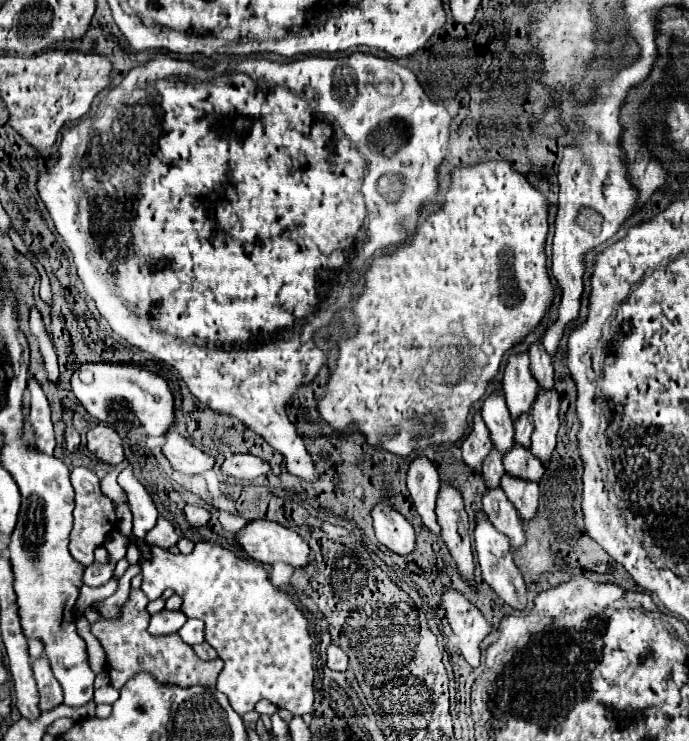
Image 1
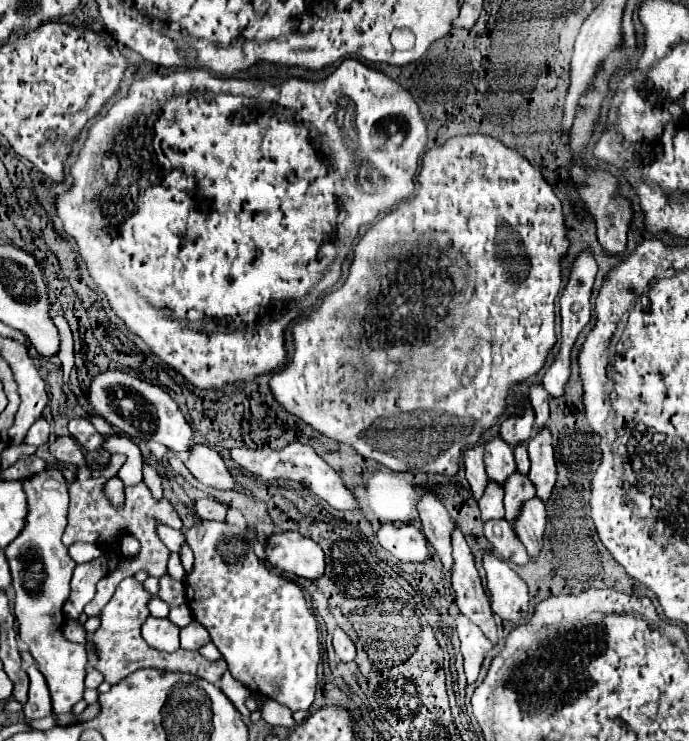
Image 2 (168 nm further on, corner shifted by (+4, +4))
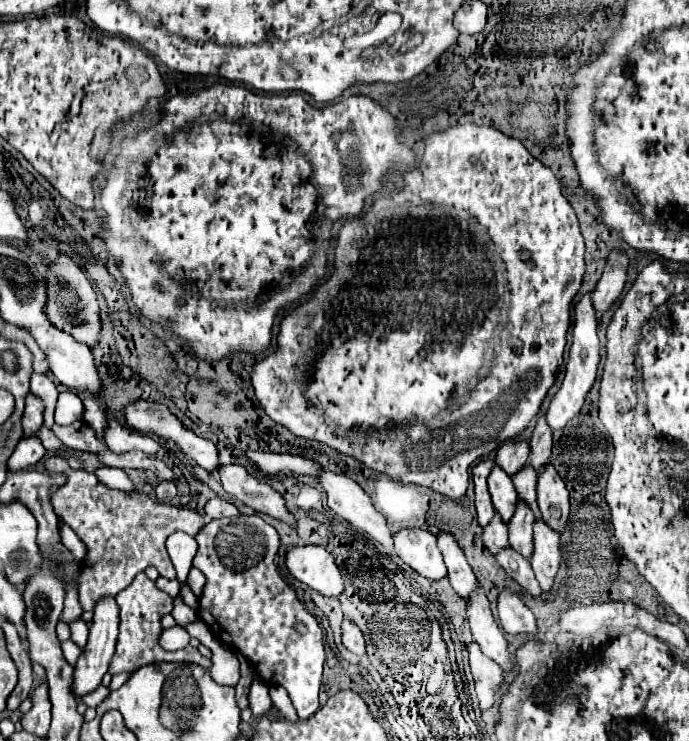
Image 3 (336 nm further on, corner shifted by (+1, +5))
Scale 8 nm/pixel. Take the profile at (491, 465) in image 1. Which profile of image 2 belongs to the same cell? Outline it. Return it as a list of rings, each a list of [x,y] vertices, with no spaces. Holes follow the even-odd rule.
[[[490,482],[482,500],[478,502],[480,506],[480,512],[482,512],[482,522],[488,522],[488,520],[502,520],[504,518],[504,506],[502,506],[502,496],[504,496],[504,490]]]

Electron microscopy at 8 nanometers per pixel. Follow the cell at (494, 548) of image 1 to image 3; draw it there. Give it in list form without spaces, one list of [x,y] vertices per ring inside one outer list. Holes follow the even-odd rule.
[[[503,587],[497,599],[497,611],[499,611],[499,619],[501,619],[501,627],[511,633],[535,633],[535,615],[533,611],[525,605],[525,601],[511,591],[509,587]]]

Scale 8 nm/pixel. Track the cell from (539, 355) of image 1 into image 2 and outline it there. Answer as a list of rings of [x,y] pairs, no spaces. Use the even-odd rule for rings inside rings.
[[[542,384],[530,386],[530,402],[532,402],[534,414],[536,414],[534,430],[540,432],[542,428],[546,428],[548,416],[550,416],[550,412],[548,412],[548,392],[542,388]]]

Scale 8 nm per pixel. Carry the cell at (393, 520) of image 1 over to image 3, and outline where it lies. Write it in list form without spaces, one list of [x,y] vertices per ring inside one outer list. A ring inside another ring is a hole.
[[[399,529],[393,533],[395,553],[417,573],[427,579],[441,579],[447,575],[437,539],[425,529]]]

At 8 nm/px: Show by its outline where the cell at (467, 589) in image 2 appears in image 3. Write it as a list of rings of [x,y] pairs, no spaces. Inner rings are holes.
[[[477,583],[477,589],[467,599],[467,621],[473,639],[481,645],[481,651],[491,659],[495,659],[503,671],[509,671],[513,665],[507,653],[507,641],[499,631],[497,621],[493,619],[489,599],[485,597],[481,583]]]

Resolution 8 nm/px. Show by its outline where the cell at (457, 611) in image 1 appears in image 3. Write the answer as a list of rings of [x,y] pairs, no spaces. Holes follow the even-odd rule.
[[[476,642],[468,646],[468,653],[480,707],[482,710],[488,710],[495,703],[495,691],[503,681],[503,671],[499,663],[481,653],[481,647]]]

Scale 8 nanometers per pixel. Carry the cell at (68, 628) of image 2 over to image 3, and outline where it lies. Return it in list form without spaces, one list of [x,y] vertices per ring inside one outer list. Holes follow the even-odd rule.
[[[71,639],[62,642],[61,648],[67,662],[74,667],[82,651]]]

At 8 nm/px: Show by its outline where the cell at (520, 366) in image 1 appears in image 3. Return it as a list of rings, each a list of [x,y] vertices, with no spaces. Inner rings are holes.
[[[513,441],[513,443],[503,443],[497,449],[495,463],[503,467],[509,475],[513,475],[515,471],[519,471],[519,467],[527,463],[527,459],[529,459],[529,441]]]

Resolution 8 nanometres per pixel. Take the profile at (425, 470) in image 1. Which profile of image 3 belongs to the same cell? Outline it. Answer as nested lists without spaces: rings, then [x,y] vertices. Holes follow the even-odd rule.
[[[439,531],[437,533],[437,545],[439,545],[439,551],[443,553],[443,559],[445,559],[445,565],[447,565],[447,571],[449,571],[447,577],[451,581],[453,589],[463,599],[467,599],[467,595],[477,585],[477,577],[475,577],[473,569],[469,567],[463,549],[459,547],[457,539],[449,531]]]

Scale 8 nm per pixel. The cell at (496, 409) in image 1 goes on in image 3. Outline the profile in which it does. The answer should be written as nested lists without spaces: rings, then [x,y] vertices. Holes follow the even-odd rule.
[[[495,465],[491,469],[487,483],[489,483],[491,497],[493,497],[493,505],[503,515],[503,521],[507,523],[507,519],[511,519],[513,509],[515,509],[515,499],[517,499],[515,485],[513,485],[511,477],[499,465]]]

